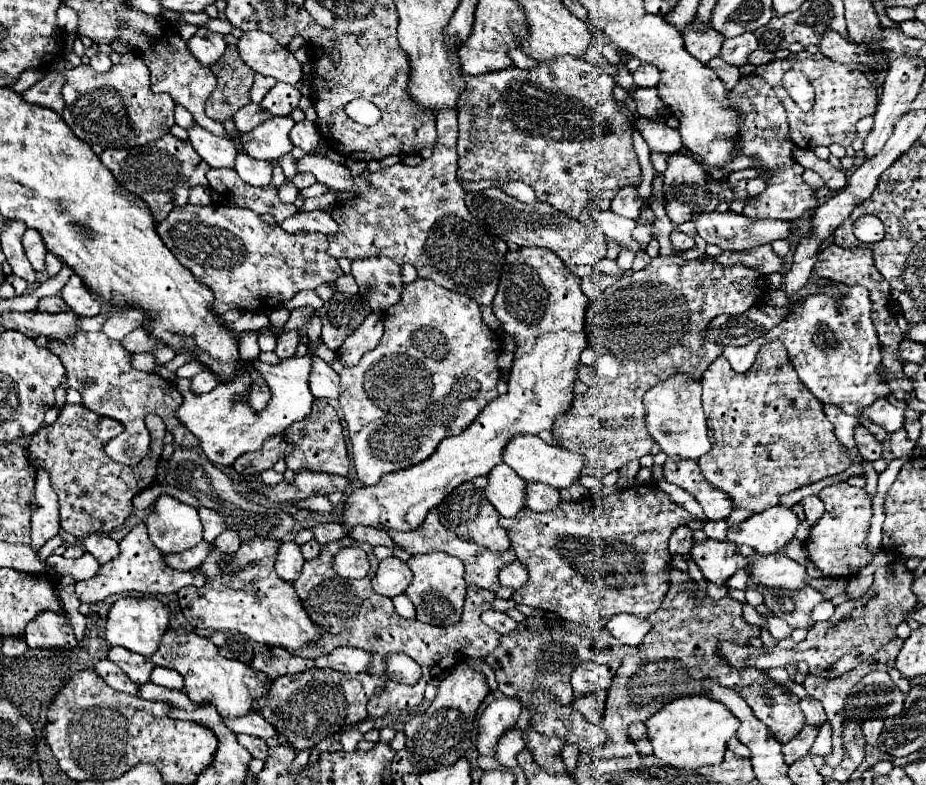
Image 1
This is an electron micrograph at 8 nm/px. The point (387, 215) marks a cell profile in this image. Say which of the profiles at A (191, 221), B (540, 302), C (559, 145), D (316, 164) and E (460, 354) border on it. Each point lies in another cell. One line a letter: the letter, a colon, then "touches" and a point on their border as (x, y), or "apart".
A: touches (328, 251)
B: touches (499, 278)
C: touches (456, 146)
D: touches (366, 186)
E: touches (450, 290)

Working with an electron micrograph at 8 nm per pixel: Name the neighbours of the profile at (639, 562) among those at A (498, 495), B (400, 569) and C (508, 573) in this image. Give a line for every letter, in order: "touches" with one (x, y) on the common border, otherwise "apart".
A: touches (512, 516)
B: apart
C: touches (526, 570)

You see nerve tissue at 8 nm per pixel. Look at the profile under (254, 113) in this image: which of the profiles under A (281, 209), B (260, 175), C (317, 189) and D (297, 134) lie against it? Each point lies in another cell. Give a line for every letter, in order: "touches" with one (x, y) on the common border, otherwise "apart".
A: apart
B: apart
C: apart
D: apart

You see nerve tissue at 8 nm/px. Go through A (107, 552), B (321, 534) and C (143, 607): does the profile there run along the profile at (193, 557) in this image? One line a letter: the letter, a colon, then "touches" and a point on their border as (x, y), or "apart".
A: apart
B: apart
C: apart

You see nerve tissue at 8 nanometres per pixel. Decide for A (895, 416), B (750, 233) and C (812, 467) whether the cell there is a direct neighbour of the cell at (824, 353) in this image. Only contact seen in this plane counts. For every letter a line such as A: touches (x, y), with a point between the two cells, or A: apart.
A: touches (873, 401)
B: apart
C: touches (789, 363)

